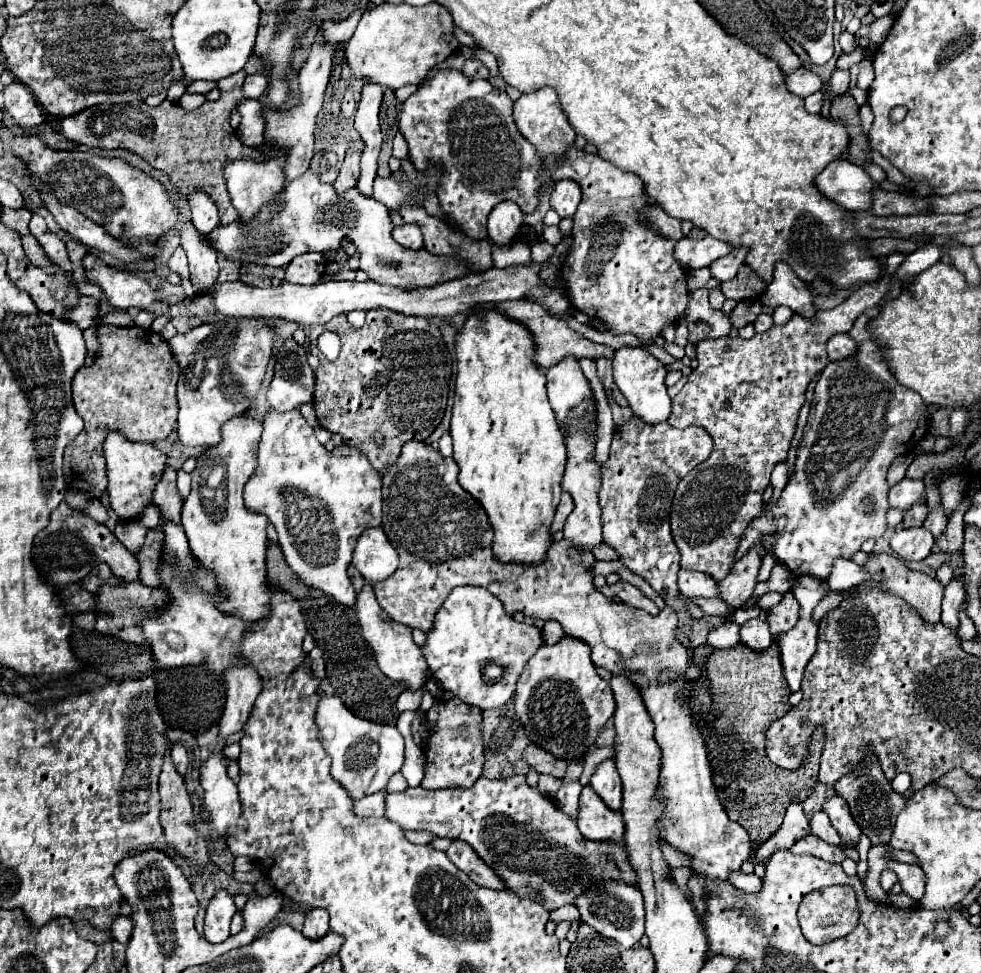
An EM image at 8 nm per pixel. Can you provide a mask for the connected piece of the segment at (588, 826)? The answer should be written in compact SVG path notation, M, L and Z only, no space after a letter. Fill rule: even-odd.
M584 787L580 795L578 829L590 841L624 841L622 813L610 811L590 787Z

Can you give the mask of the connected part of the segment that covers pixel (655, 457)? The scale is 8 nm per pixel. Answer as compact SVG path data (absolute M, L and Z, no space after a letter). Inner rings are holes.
M632 417L628 423L616 427L614 439L610 445L610 457L602 465L602 487L600 487L600 507L602 507L602 537L604 543L610 545L624 567L632 573L640 575L650 587L664 599L678 597L678 569L680 569L680 553L670 535L670 505L674 491L680 479L692 471L696 465L706 461L712 453L712 439L702 427L686 427L674 429L668 427L666 421L658 425L648 425L638 417Z

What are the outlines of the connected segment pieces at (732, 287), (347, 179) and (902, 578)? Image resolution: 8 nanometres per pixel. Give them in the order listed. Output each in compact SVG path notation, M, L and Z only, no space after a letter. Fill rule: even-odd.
M742 265L734 279L722 283L722 293L726 295L726 299L734 299L734 301L756 299L762 295L764 289L766 283L748 265Z
M354 149L346 151L340 175L334 181L334 189L336 189L338 195L342 195L350 187L356 187L356 181L358 181L358 175L360 175L360 153L362 151L354 151Z
M870 555L868 563L866 563L866 569L870 573L884 573L886 575L886 581L884 583L876 583L876 581L868 581L864 585L874 585L874 587L882 587L898 597L902 597L906 603L910 603L920 615L922 619L926 619L928 623L940 623L940 605L942 605L942 593L944 593L944 585L924 573L916 573L916 571L910 571L906 567L904 561L900 561L896 555Z

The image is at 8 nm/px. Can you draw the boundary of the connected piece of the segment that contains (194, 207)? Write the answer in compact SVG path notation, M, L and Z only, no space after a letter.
M196 191L194 195L190 195L188 203L190 203L190 211L192 211L192 223L200 233L210 233L214 227L220 225L218 209L206 193Z

